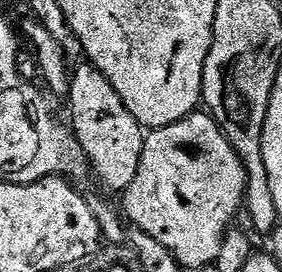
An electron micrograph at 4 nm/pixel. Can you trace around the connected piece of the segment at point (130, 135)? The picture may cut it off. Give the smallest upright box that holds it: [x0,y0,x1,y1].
[70,63,146,191]

